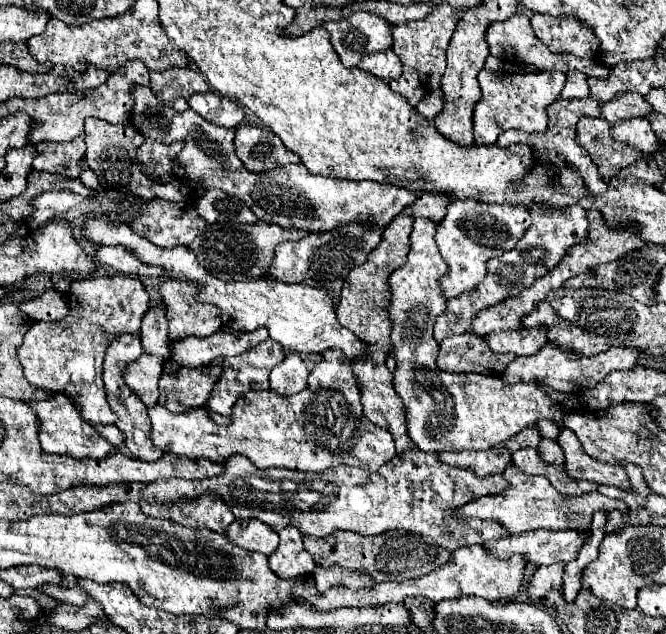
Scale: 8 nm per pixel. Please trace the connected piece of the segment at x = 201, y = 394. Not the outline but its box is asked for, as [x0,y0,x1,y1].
[159,358,221,412]

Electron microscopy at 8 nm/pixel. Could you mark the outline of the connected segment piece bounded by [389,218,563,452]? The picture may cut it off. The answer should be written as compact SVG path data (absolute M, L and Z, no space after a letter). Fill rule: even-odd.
M417 218L411 232L411 252L405 266L395 270L389 278L391 284L391 306L389 314L393 320L393 332L391 332L391 344L393 354L397 362L397 370L393 372L393 386L397 394L401 396L405 408L407 408L407 428L413 444L421 448L423 452L463 452L463 450L489 450L497 444L507 442L515 434L519 434L523 428L531 426L539 418L553 418L557 420L559 428L563 428L563 412L561 404L557 404L551 396L545 396L545 390L537 388L537 384L503 384L499 376L481 376L477 373L443 374L437 364L437 352L439 344L433 340L433 322L435 318L445 312L445 296L441 296L439 278L449 272L449 266L439 254L439 248L435 244L435 232L437 224L429 218Z

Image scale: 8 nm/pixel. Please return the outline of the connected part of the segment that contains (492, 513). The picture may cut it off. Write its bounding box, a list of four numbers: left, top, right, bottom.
[455,464,625,534]

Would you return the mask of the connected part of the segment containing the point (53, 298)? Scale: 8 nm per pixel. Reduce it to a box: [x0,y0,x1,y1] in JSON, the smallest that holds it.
[19,288,69,322]

